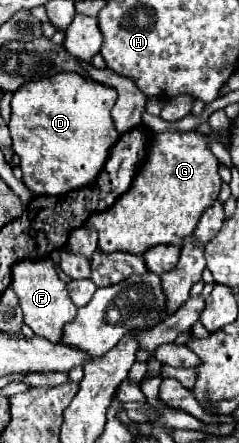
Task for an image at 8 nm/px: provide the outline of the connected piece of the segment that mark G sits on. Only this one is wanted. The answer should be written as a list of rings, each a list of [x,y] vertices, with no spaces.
[[[191,130],[191,132],[161,132],[153,138],[149,152],[147,152],[145,166],[141,166],[141,170],[133,178],[131,188],[109,210],[93,214],[85,222],[85,228],[97,230],[99,250],[105,254],[131,252],[131,254],[141,256],[141,254],[145,254],[145,250],[149,250],[151,246],[157,246],[157,244],[181,246],[183,238],[193,234],[203,210],[207,206],[211,206],[213,200],[217,200],[217,196],[219,196],[221,176],[219,176],[217,168],[219,168],[219,160],[211,154],[207,142],[203,140],[203,136],[199,132],[195,132],[195,130]]]

